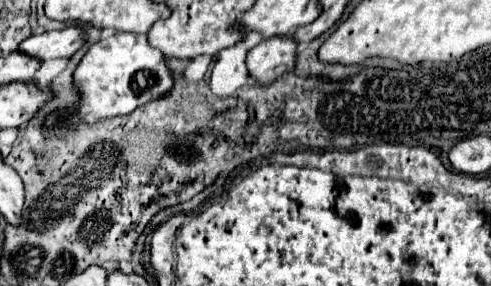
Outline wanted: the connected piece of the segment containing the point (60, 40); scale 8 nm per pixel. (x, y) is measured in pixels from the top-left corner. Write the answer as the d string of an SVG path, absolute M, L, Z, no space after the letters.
M67 26L63 30L55 32L43 32L43 34L33 34L27 40L19 44L19 52L33 56L41 62L51 60L51 58L71 58L81 44L85 42L85 34L81 28Z

